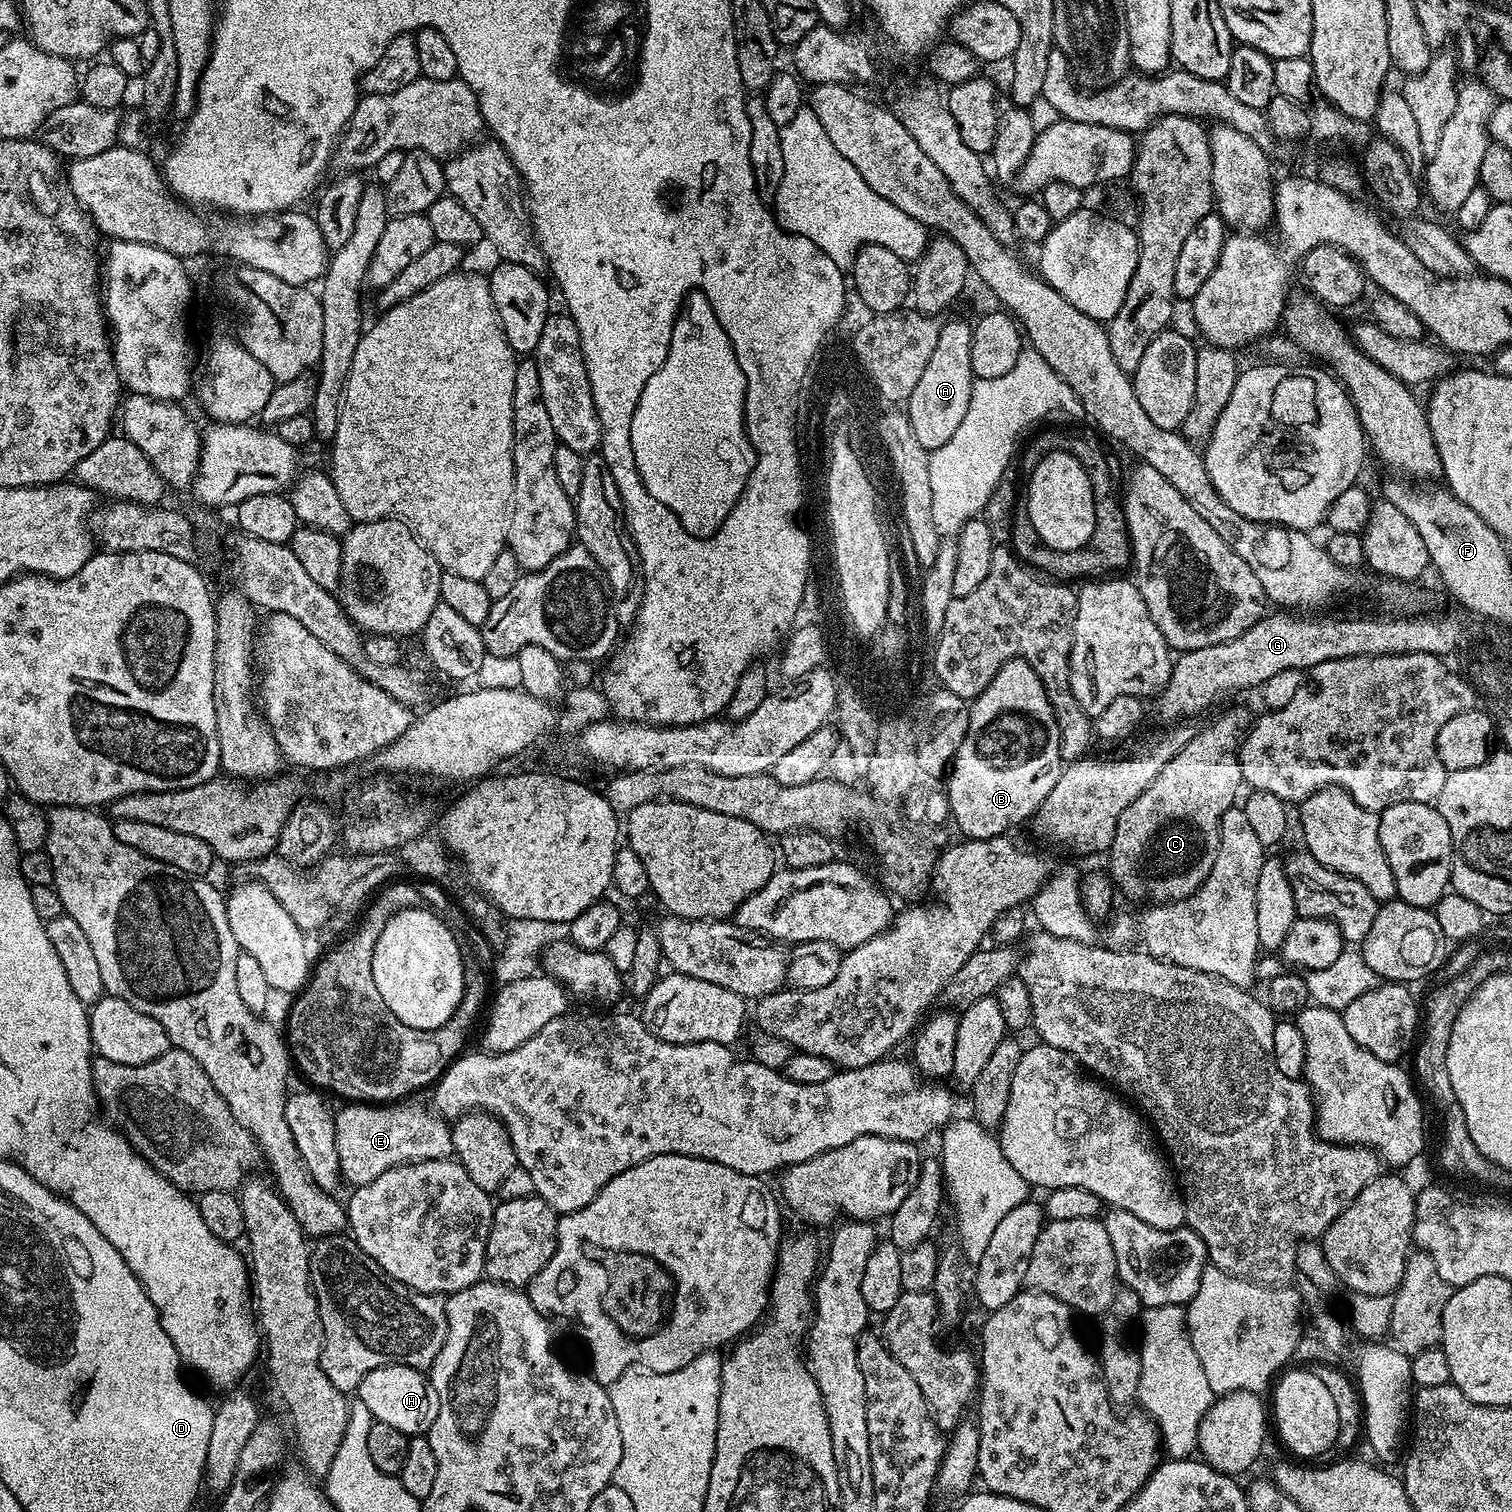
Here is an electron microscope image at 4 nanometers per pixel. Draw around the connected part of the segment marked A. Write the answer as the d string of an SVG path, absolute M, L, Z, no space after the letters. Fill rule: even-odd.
M945 319L940 325L934 354L930 354L926 370L922 370L922 378L918 378L918 386L914 386L914 394L910 394L906 402L906 415L914 430L914 438L929 450L944 446L950 440L962 423L966 406L970 406L974 383L970 366L971 337L972 324L969 321Z

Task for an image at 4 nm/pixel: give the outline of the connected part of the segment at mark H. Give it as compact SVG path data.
M387 1364L378 1366L378 1370L370 1370L370 1374L362 1378L358 1400L370 1410L375 1423L394 1426L394 1430L402 1430L409 1438L428 1433L436 1417L436 1391L431 1379L421 1369L401 1364Z

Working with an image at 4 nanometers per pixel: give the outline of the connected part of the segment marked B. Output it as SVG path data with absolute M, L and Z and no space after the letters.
M1008 660L998 670L998 674L994 674L994 678L990 682L990 686L986 686L986 690L982 690L982 694L978 694L976 699L971 701L968 710L968 729L962 738L962 746L958 746L956 756L952 759L950 771L946 776L946 791L948 790L948 806L947 811L950 813L950 820L960 827L960 836L970 840L985 840L986 838L994 838L1011 833L1015 824L1031 821L1036 811L1042 806L1042 802L1046 798L1046 794L1050 794L1050 790L1054 790L1054 782L1058 782L1062 771L1062 761L1060 759L1060 730L1056 721L1056 711L1052 708L1052 703L1048 697L1048 691L1045 690L1044 684L1038 678L1038 674L1025 660Z

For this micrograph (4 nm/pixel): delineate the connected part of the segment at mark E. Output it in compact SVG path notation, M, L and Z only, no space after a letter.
M348 1102L344 1109L334 1116L336 1125L336 1149L340 1163L340 1175L349 1185L359 1186L374 1182L378 1174L396 1168L399 1164L417 1164L423 1160L447 1160L453 1155L452 1130L447 1119L441 1118L435 1111L423 1108L412 1102L396 1102L391 1106L381 1106L376 1102Z

